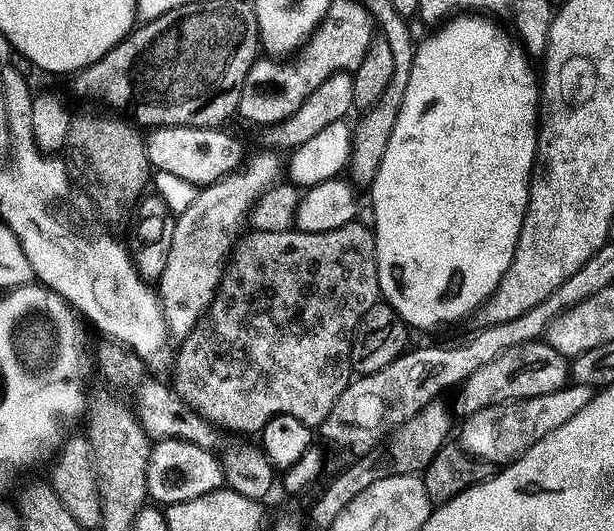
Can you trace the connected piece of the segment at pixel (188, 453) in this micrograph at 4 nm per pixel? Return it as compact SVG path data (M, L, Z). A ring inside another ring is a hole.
M181 439L158 441L151 452L147 472L150 499L168 508L175 504L183 504L187 500L199 500L199 496L207 496L211 492L222 489L226 485L225 470L222 459L217 457L216 453L196 447L195 444Z

